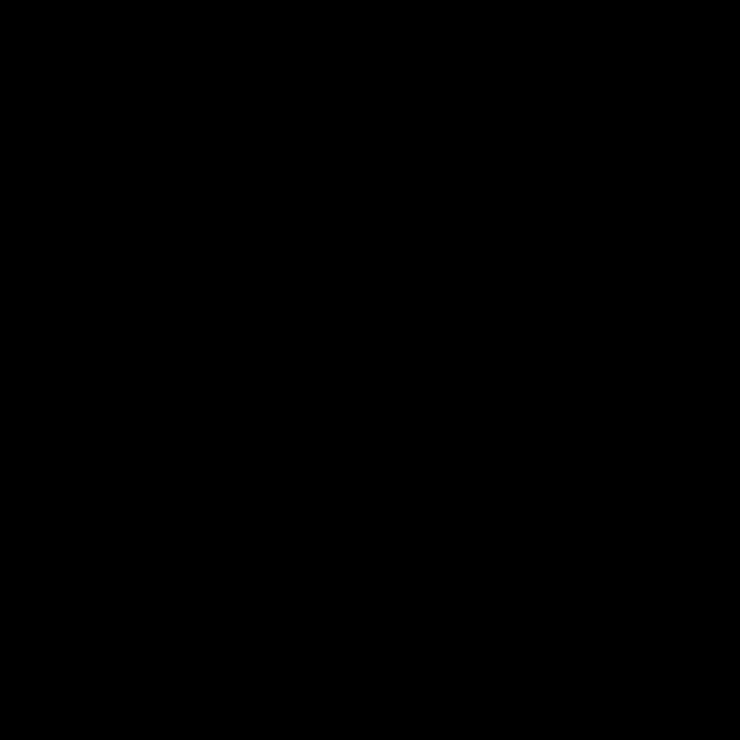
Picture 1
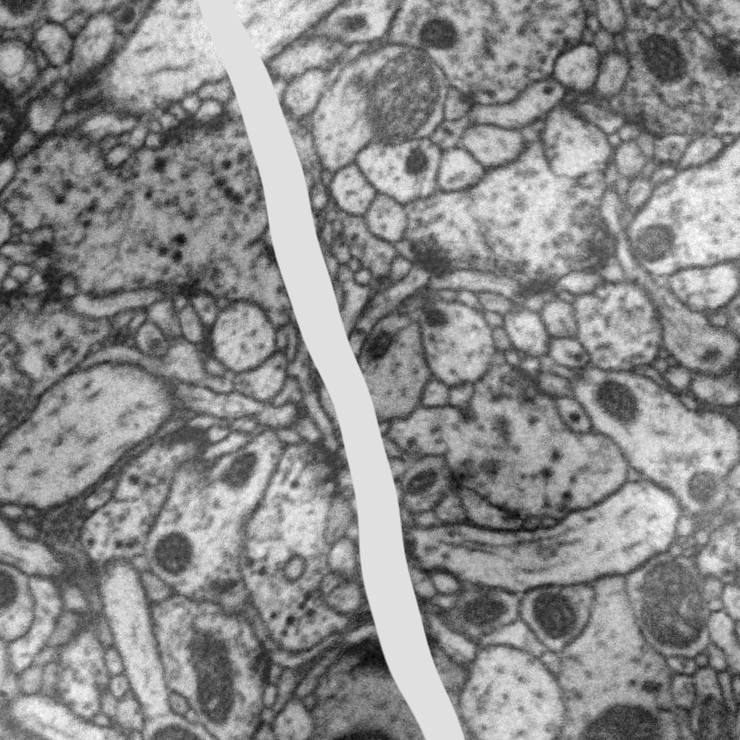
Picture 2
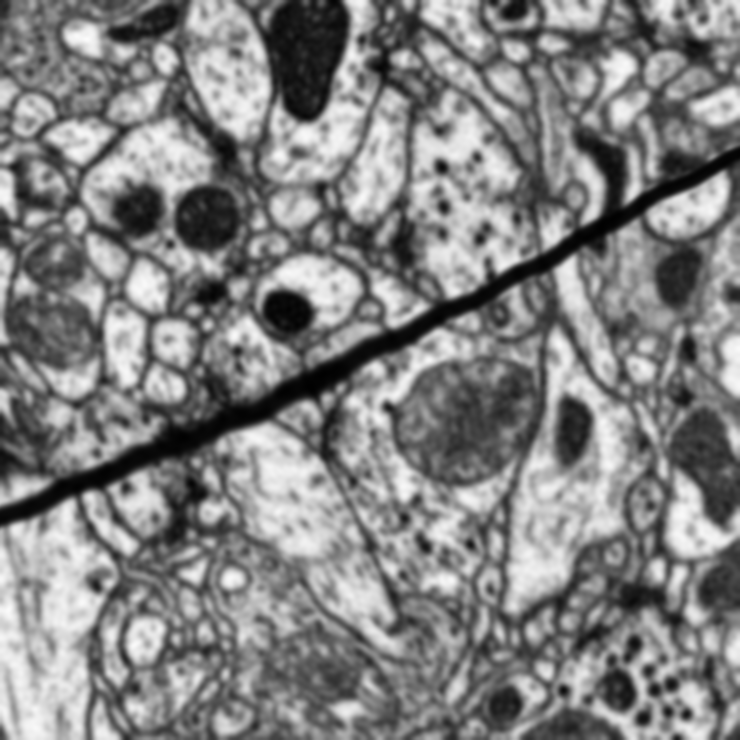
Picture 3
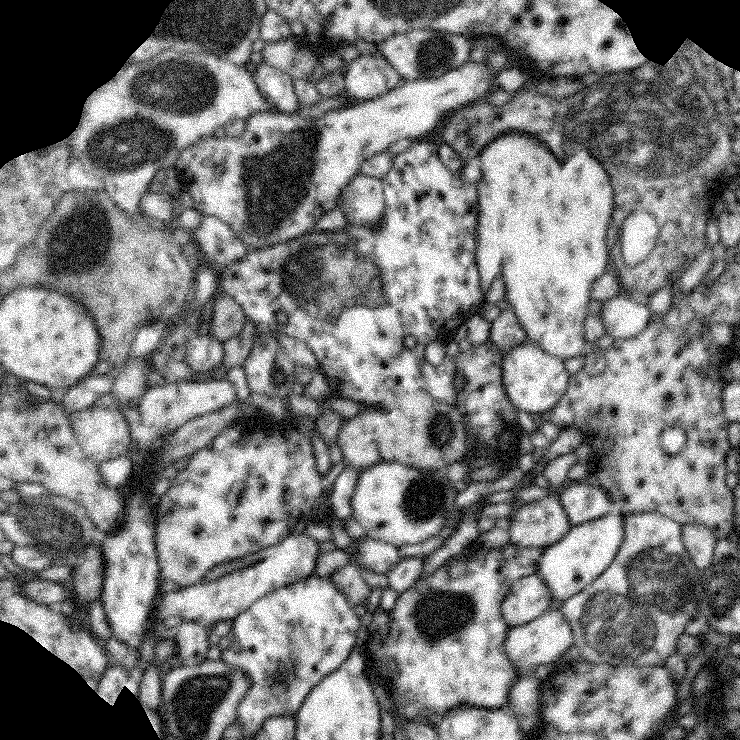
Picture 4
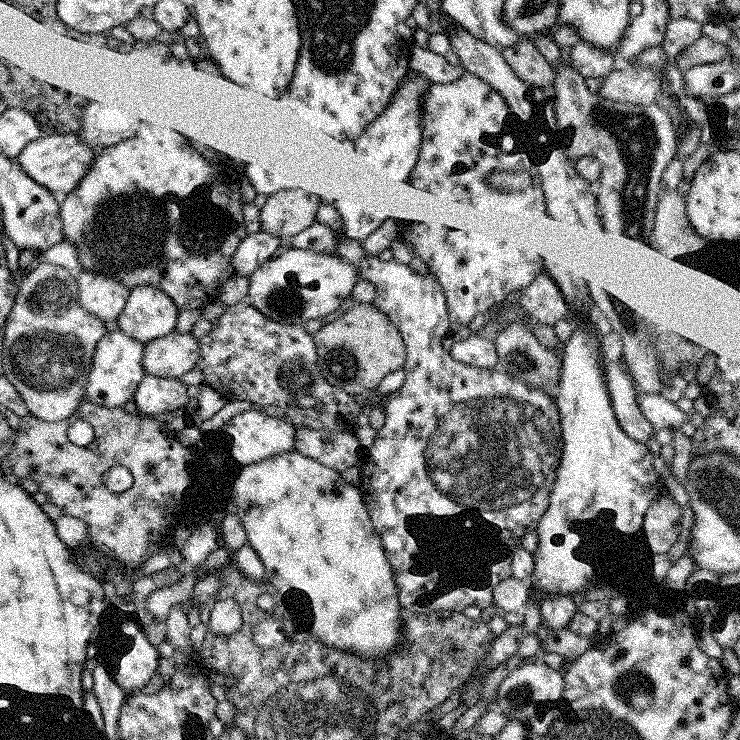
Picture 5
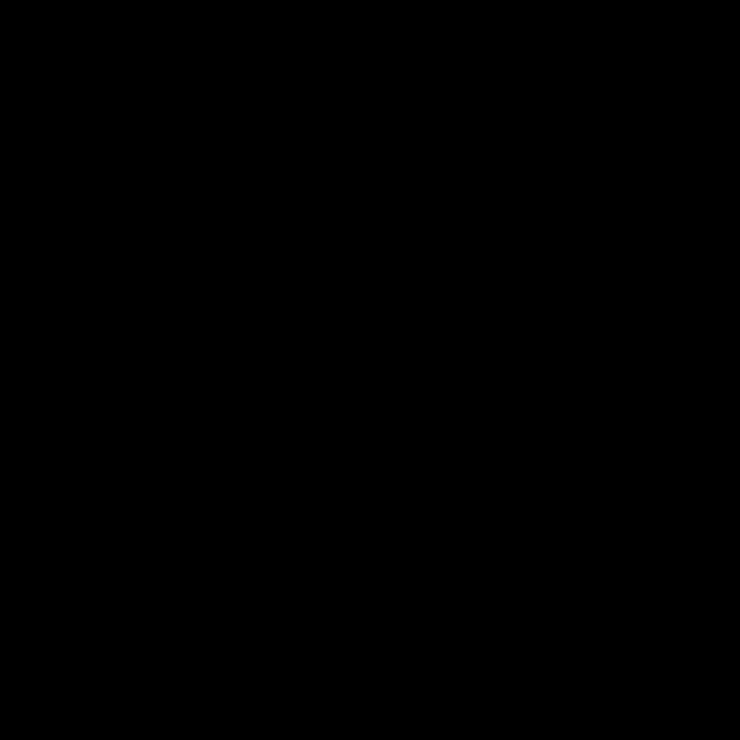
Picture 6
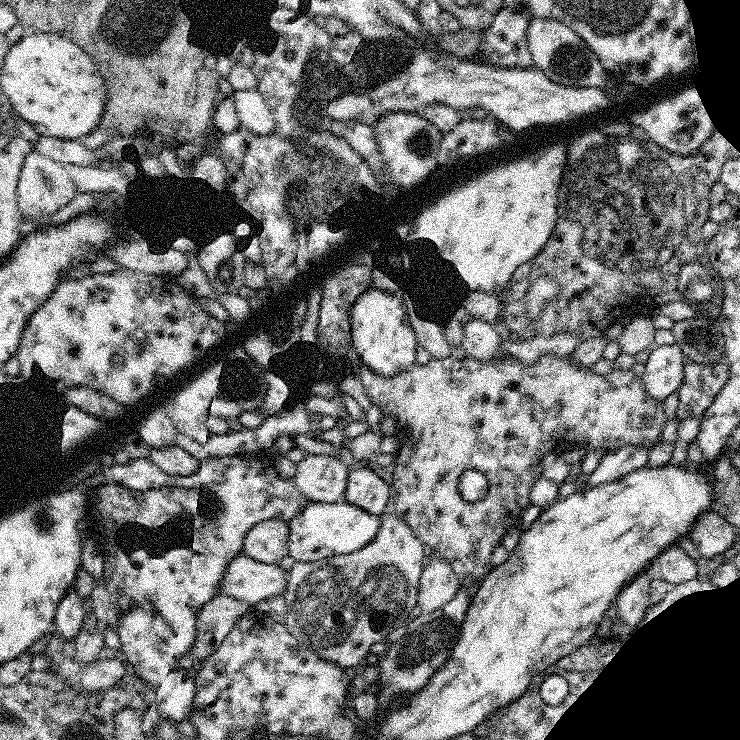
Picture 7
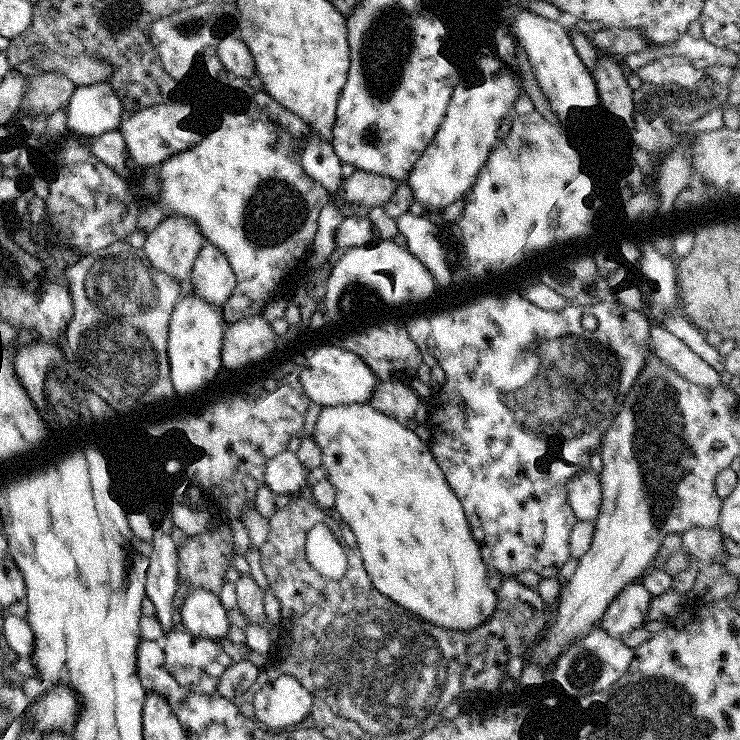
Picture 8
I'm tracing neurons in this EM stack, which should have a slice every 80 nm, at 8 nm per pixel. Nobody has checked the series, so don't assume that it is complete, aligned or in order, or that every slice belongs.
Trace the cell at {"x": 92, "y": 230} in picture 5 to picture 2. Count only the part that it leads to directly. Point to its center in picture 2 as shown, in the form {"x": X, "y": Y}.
{"x": 524, "y": 223}

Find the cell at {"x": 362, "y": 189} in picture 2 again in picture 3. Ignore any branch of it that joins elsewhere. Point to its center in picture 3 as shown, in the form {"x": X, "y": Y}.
{"x": 163, "y": 385}

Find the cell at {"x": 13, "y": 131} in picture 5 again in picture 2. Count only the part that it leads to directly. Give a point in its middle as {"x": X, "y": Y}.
{"x": 576, "y": 71}

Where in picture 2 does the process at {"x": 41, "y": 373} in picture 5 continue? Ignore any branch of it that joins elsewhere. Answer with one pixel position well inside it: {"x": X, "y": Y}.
{"x": 400, "y": 93}

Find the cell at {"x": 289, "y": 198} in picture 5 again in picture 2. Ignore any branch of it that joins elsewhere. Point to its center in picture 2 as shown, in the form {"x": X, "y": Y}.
{"x": 558, "y": 317}

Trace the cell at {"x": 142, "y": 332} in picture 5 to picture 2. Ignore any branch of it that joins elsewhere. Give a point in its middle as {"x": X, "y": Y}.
{"x": 458, "y": 171}

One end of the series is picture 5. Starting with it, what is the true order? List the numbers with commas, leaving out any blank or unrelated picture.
5, 3, 8, 4, 7, 2

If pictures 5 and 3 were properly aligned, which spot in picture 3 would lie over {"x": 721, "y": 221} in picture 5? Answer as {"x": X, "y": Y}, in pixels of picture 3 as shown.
{"x": 673, "y": 221}

